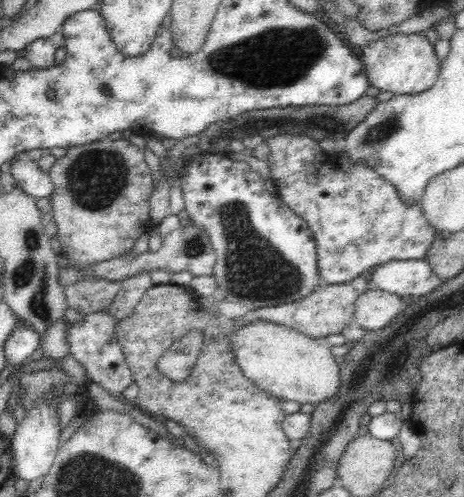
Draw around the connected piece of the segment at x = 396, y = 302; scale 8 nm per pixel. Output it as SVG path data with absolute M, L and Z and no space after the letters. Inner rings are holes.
M370 287L357 298L353 322L364 330L378 330L395 320L402 308L403 298Z

